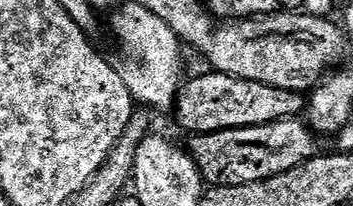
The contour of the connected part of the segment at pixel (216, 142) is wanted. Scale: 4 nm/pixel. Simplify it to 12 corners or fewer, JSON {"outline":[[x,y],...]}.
{"outline":[[302,117],[192,137],[208,183],[240,186],[320,153]]}

